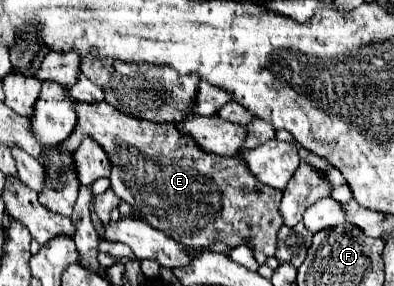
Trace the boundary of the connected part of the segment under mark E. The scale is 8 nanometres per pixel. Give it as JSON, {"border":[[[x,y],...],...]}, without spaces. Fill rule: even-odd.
{"border":[[[73,101],[73,107],[77,113],[77,125],[67,141],[61,145],[61,149],[75,151],[85,137],[93,137],[99,145],[103,145],[113,163],[113,173],[109,177],[111,189],[117,197],[139,209],[149,225],[179,239],[187,247],[203,247],[211,241],[227,241],[233,247],[241,243],[257,243],[257,247],[263,247],[267,257],[275,256],[277,231],[283,225],[283,217],[279,213],[279,189],[259,183],[235,157],[221,157],[215,153],[199,151],[195,143],[189,143],[185,137],[179,137],[179,133],[175,133],[173,123],[157,125],[145,119],[137,119],[119,113],[105,101]]]}

